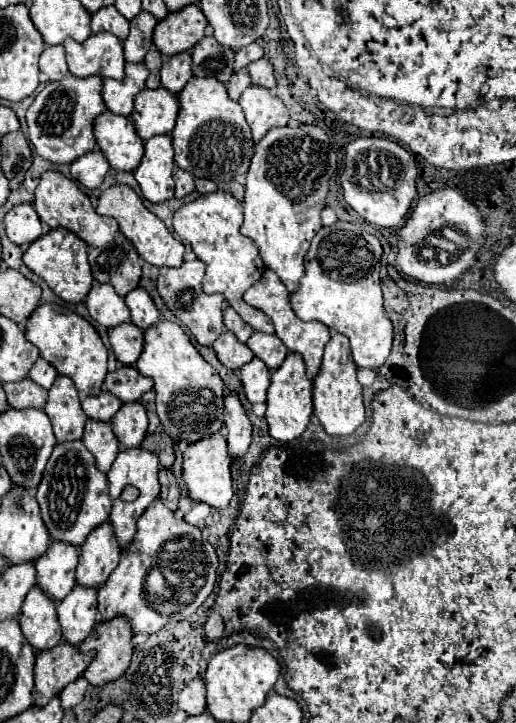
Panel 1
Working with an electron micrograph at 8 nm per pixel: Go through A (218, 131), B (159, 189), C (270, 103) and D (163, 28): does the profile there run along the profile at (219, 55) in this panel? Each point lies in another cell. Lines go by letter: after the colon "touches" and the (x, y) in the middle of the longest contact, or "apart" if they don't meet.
A: touches (210, 77)
B: apart
C: apart
D: touches (196, 43)

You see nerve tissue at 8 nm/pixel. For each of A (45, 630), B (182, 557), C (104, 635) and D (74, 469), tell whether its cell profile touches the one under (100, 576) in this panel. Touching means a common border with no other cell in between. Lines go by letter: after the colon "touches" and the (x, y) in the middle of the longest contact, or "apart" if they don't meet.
A: apart
B: touches (112, 571)
C: apart
D: touches (92, 531)

